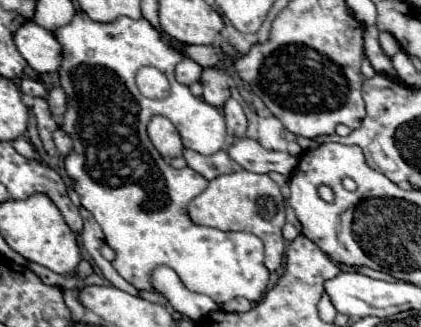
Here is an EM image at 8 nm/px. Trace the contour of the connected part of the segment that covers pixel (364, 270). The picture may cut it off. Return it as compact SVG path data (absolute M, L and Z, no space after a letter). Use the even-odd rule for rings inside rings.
M344 266L344 268L345 268L344 270L360 272L360 273L367 275L368 277L371 277L373 279L385 279L385 281L401 281L401 279L395 279L395 277L391 277L391 275L387 275L387 273L381 273L381 271L375 271L368 267L346 268L346 266Z

